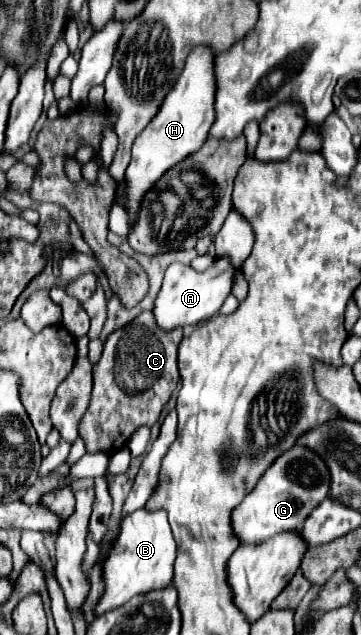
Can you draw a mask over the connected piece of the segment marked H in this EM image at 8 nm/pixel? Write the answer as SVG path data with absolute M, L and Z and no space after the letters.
M198 45L186 59L186 65L176 81L176 85L164 97L156 117L148 123L148 127L136 137L132 145L132 161L126 169L126 193L128 193L128 213L130 221L136 221L136 207L140 207L140 197L166 173L172 165L184 161L188 153L200 149L206 141L208 131L214 123L214 95L216 95L216 79L214 79L214 49Z

